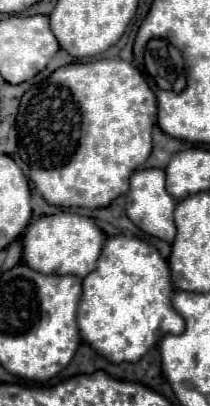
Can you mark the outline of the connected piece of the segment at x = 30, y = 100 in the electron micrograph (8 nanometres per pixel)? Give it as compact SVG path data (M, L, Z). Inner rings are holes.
M120 58L74 62L58 68L44 84L34 84L24 94L16 118L18 154L28 164L28 176L48 204L64 208L104 208L128 192L132 172L148 160L154 122L156 96L130 62Z

